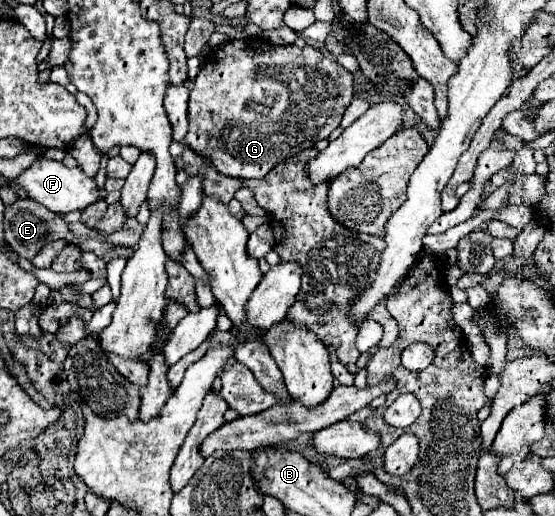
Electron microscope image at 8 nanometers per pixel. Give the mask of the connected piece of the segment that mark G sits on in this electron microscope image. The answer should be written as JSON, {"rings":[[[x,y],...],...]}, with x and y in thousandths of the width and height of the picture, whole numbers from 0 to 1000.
{"rings":[[[441,72],[441,76],[431,76],[431,79],[409,79],[405,87],[384,95],[373,110],[369,110],[369,122],[366,122],[366,134],[362,141],[355,145],[355,153],[348,157],[348,169],[344,169],[344,184],[341,184],[341,254],[337,254],[337,266],[333,266],[333,277],[362,297],[366,304],[373,304],[384,324],[402,335],[402,339],[413,339],[413,343],[431,343],[431,347],[470,347],[477,343],[499,316],[506,312],[517,312],[521,304],[532,304],[535,297],[542,297],[546,289],[557,289],[564,285],[575,269],[586,269],[596,262],[596,254],[614,238],[614,227],[625,211],[625,203],[632,200],[636,192],[636,149],[625,134],[618,134],[614,126],[604,122],[604,114],[596,114],[593,107],[586,107],[578,95],[568,95],[568,91],[550,91],[550,95],[539,95],[535,87],[481,87],[481,79],[474,79],[470,72]]]}

